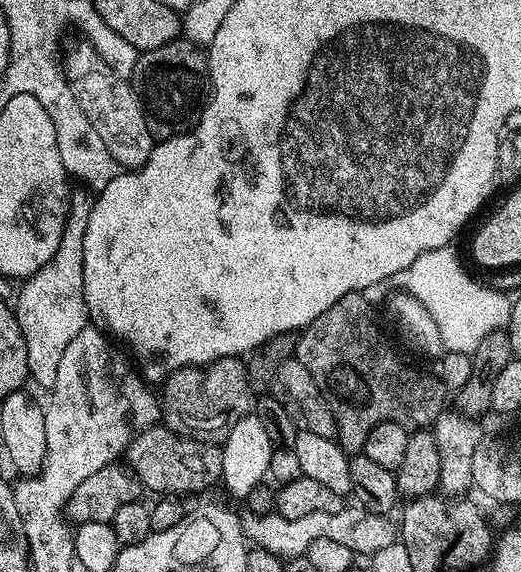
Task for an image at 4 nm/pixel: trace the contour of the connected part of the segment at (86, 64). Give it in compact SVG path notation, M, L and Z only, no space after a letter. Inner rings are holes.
M78 41L72 43L66 50L64 73L74 93L74 99L80 104L80 112L84 112L96 136L104 140L104 148L112 152L119 167L137 168L144 165L148 156L154 151L156 139L146 123L139 91L129 81L126 83L121 78L123 75L117 69L114 71L106 63L109 61L99 54L89 42Z

